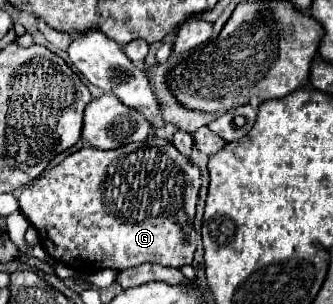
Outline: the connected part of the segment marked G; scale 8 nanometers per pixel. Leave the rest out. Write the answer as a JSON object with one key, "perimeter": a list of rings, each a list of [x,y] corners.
{"perimeter":[[[147,136],[143,142],[125,144],[107,152],[85,146],[69,154],[63,162],[43,172],[33,184],[23,188],[19,206],[37,230],[43,250],[79,274],[93,274],[105,268],[121,272],[143,262],[181,268],[193,262],[197,246],[193,218],[199,186],[201,172],[189,158],[181,156],[171,142]]]}

